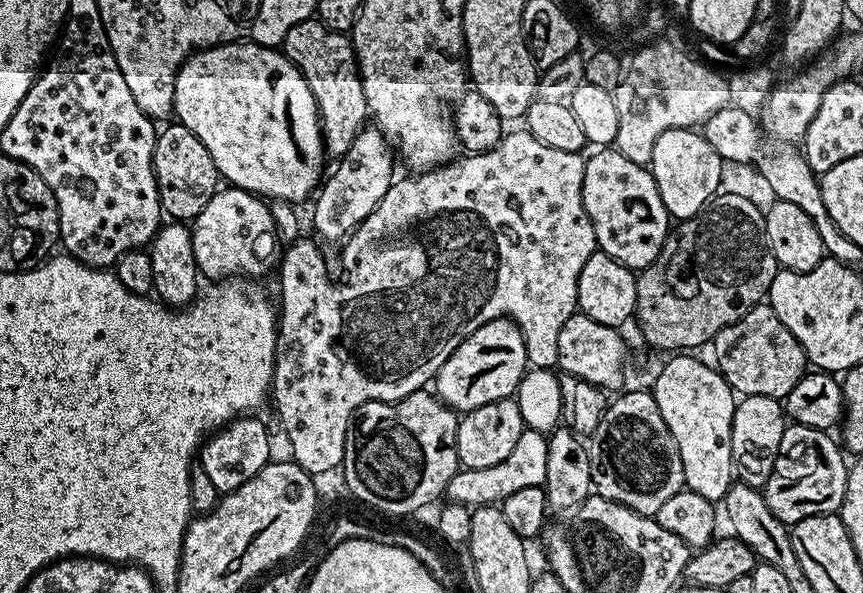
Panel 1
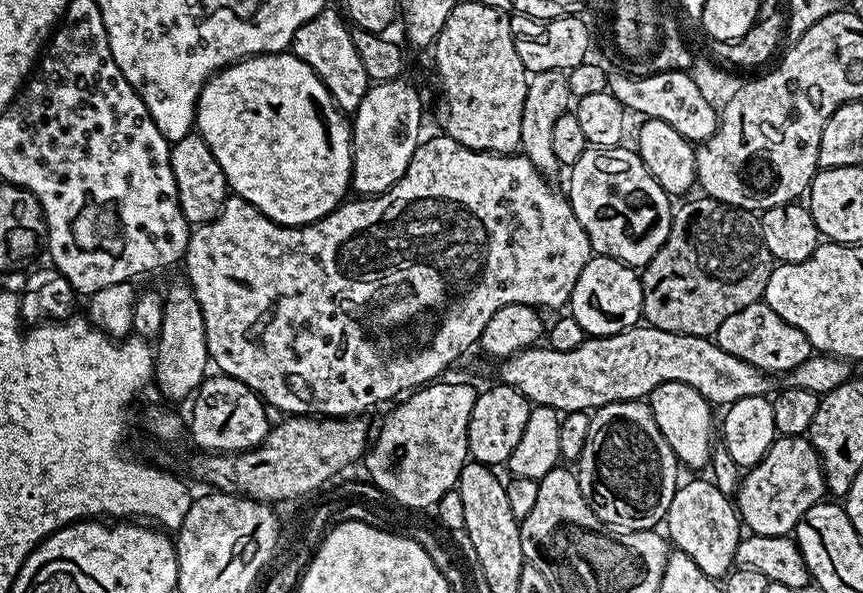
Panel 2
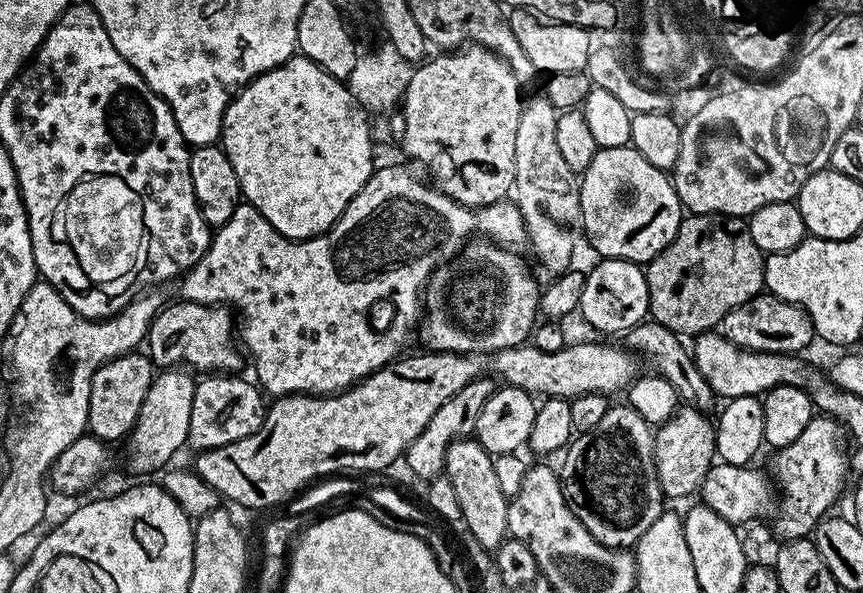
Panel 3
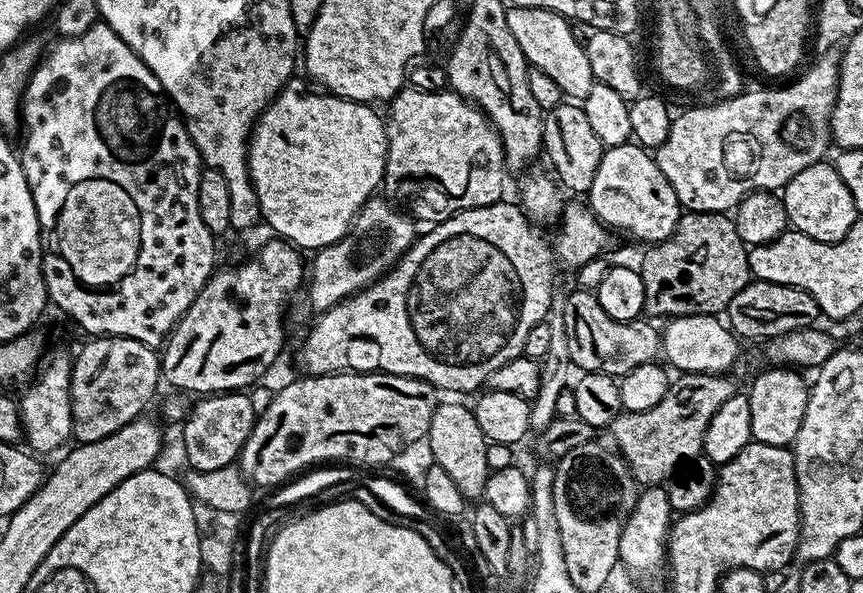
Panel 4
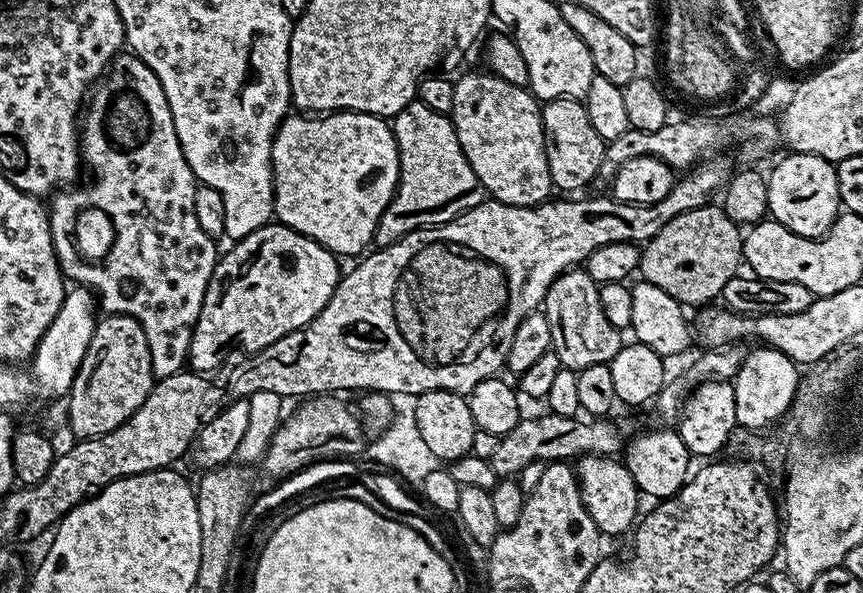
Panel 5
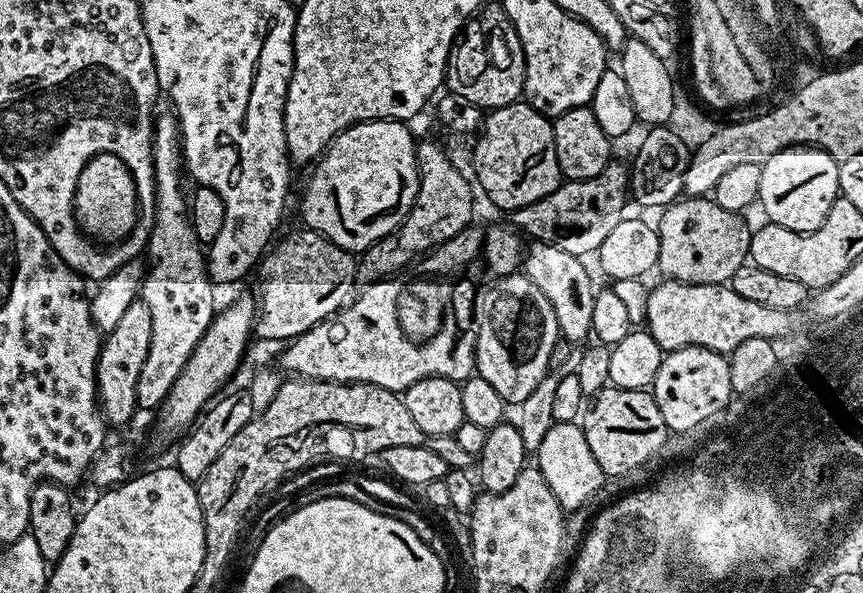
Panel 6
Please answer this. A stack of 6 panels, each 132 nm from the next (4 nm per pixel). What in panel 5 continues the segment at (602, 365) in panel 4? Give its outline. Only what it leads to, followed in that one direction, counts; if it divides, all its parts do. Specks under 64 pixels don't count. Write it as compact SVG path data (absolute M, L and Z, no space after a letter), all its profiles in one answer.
M568 269L557 276L547 290L542 311L550 323L551 349L558 354L561 367L577 372L586 366L608 364L623 348L623 333L606 321L600 287L590 278L587 269Z

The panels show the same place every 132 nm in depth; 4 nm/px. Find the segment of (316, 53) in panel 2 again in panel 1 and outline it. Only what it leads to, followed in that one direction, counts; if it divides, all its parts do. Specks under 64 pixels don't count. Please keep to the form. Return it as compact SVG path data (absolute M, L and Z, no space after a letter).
M313 18L298 22L289 30L282 51L303 74L310 86L310 94L316 99L327 155L333 158L344 156L346 150L350 150L350 142L354 142L370 116L351 39L345 33L330 30L319 19Z

